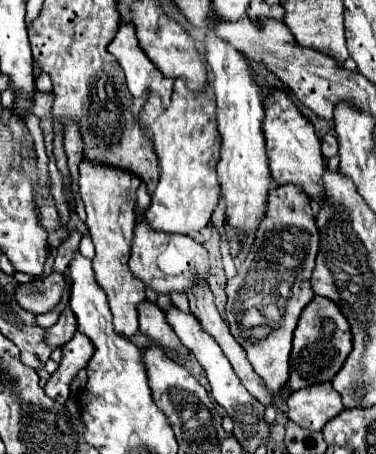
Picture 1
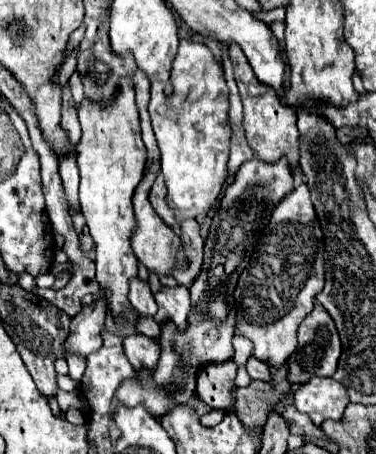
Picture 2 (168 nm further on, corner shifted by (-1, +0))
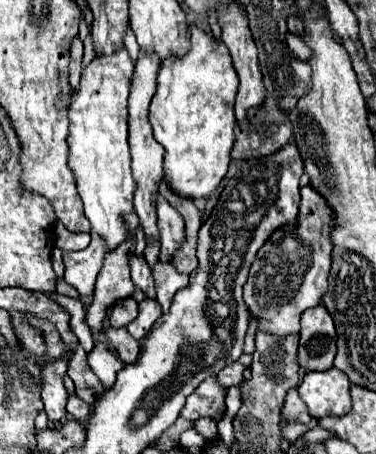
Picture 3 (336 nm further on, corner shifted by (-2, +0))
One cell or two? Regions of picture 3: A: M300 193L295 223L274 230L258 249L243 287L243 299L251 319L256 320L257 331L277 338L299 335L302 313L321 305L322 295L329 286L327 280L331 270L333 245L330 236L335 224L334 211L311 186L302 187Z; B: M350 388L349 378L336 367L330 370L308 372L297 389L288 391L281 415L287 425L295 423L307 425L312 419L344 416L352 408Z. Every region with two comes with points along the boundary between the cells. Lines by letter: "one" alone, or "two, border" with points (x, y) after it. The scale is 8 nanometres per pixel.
A: one
B: two, border (297, 389), (299, 397), (313, 418)

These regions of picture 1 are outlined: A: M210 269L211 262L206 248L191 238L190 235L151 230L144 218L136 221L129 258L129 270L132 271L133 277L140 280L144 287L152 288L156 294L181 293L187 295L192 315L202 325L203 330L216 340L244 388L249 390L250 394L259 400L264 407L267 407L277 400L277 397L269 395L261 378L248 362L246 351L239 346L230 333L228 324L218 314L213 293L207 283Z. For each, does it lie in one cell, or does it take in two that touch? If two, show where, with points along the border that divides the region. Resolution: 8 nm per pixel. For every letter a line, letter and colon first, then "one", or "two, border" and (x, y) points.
A: two, border (206, 283), (200, 280), (186, 294)

